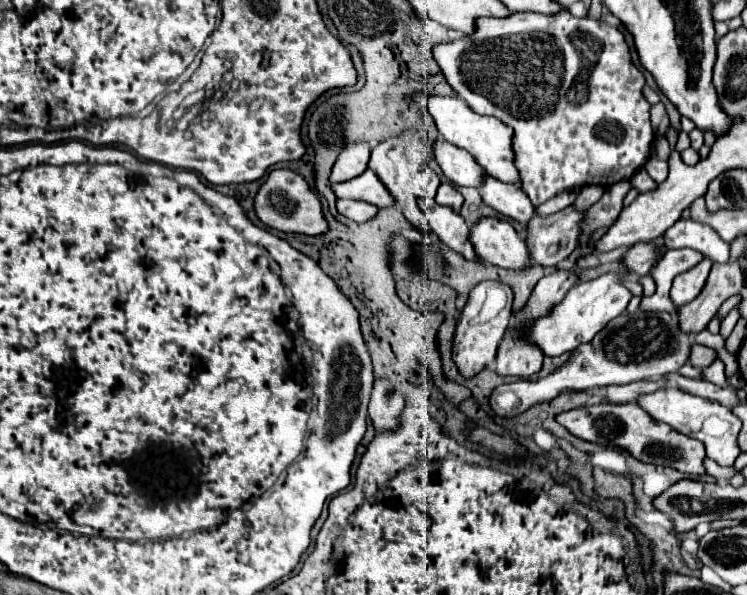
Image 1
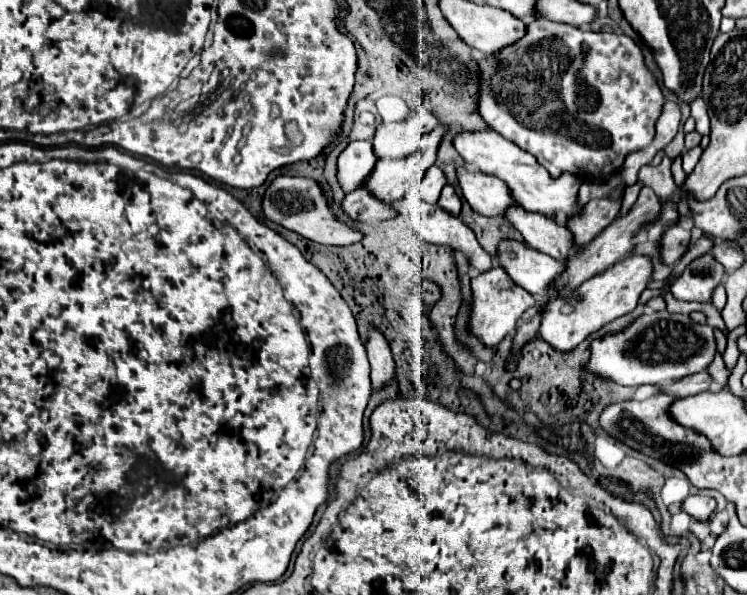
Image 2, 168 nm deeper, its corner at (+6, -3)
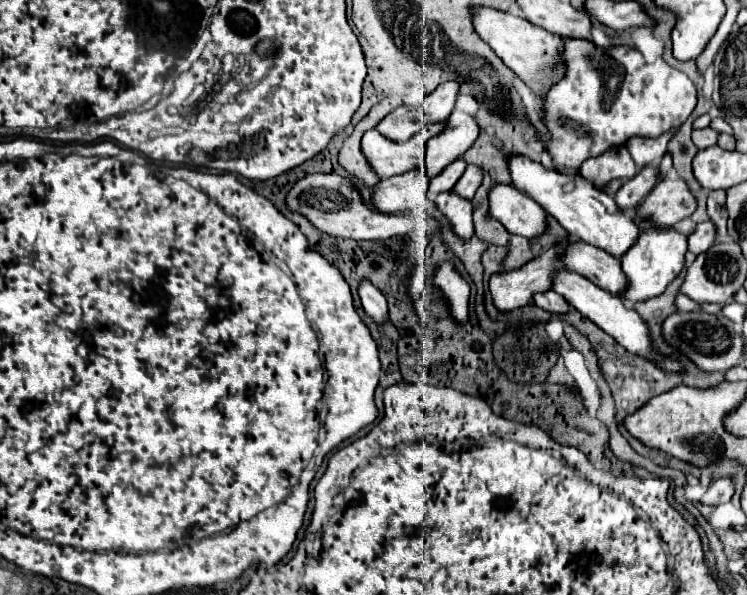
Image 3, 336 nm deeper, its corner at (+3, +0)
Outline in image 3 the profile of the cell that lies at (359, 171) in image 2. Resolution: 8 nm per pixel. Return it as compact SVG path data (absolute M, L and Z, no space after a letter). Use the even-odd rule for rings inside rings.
M427 124L419 134L415 134L411 140L403 144L395 144L387 140L373 128L363 134L361 152L367 164L371 164L371 170L379 178L403 174L407 170L413 170L419 164L429 138L439 134L441 128L443 124Z

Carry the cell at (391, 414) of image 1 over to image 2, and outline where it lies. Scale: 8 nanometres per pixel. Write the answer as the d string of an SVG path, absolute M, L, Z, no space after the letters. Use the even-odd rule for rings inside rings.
M370 327L366 351L368 351L370 367L372 367L372 385L374 389L384 387L394 377L394 359L382 331L376 331L374 327Z

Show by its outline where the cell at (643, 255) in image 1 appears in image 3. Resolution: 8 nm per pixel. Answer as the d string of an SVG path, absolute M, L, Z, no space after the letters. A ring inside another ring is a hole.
M701 222L695 226L695 230L687 238L687 248L695 256L705 252L709 246L715 244L715 226L711 222Z

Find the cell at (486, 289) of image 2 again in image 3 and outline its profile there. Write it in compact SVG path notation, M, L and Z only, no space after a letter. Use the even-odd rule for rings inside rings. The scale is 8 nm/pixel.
M551 248L521 268L493 274L489 278L489 290L495 308L499 312L513 312L529 306L537 292L547 292L551 288L551 272L563 266L557 260L559 252L561 248Z

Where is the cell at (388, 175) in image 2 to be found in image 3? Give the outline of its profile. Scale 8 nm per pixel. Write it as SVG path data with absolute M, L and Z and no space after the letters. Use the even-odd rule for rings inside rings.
M453 112L447 118L447 128L439 132L439 136L431 138L425 154L425 170L427 176L437 176L447 164L463 156L463 152L477 140L479 126L473 116L465 112Z

